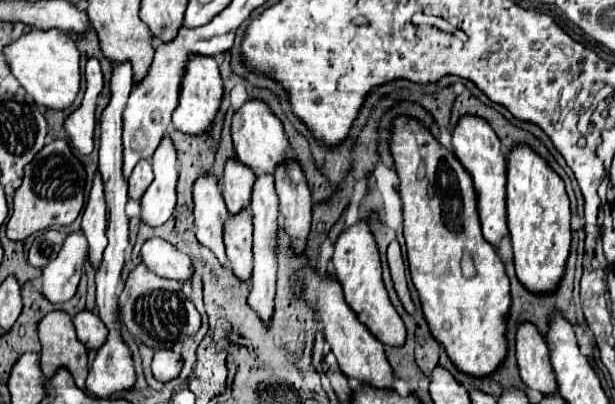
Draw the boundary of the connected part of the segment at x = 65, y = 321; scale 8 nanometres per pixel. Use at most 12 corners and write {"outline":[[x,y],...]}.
{"outline":[[52,310],[38,322],[42,372],[66,366],[84,388],[88,350],[72,316]]}

